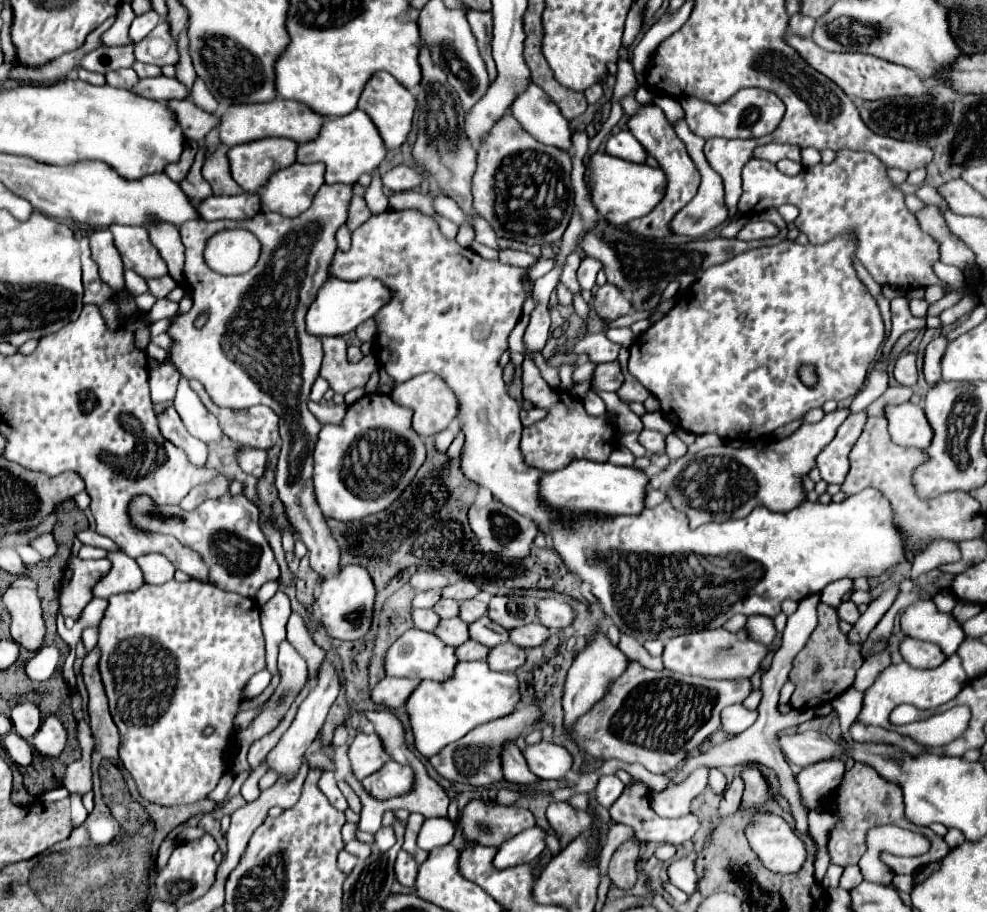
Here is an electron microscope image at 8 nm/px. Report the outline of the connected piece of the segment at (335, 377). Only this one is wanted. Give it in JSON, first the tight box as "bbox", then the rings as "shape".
{"bbox":[319,337,379,393],"shape":[[[321,337],[323,343],[323,365],[319,375],[329,381],[335,393],[349,393],[355,387],[365,387],[369,375],[379,367],[377,356],[370,353],[358,363],[347,361],[347,343],[341,337]]]}

